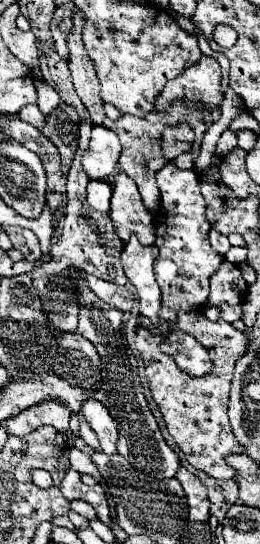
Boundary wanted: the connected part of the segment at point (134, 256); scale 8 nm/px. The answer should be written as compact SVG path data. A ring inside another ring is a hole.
M130 238L122 250L122 268L130 284L138 292L140 316L146 316L156 326L160 310L160 288L154 280L154 260L158 258L156 246L142 246L138 238Z

